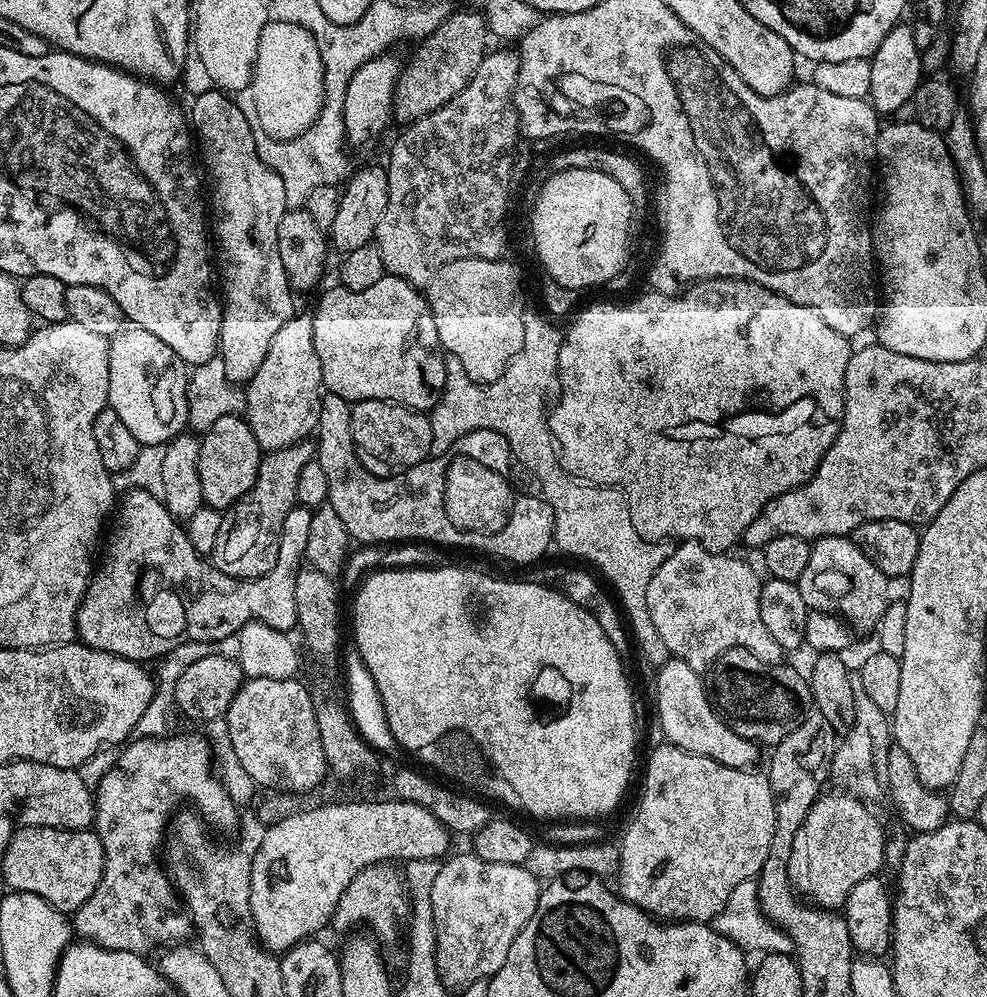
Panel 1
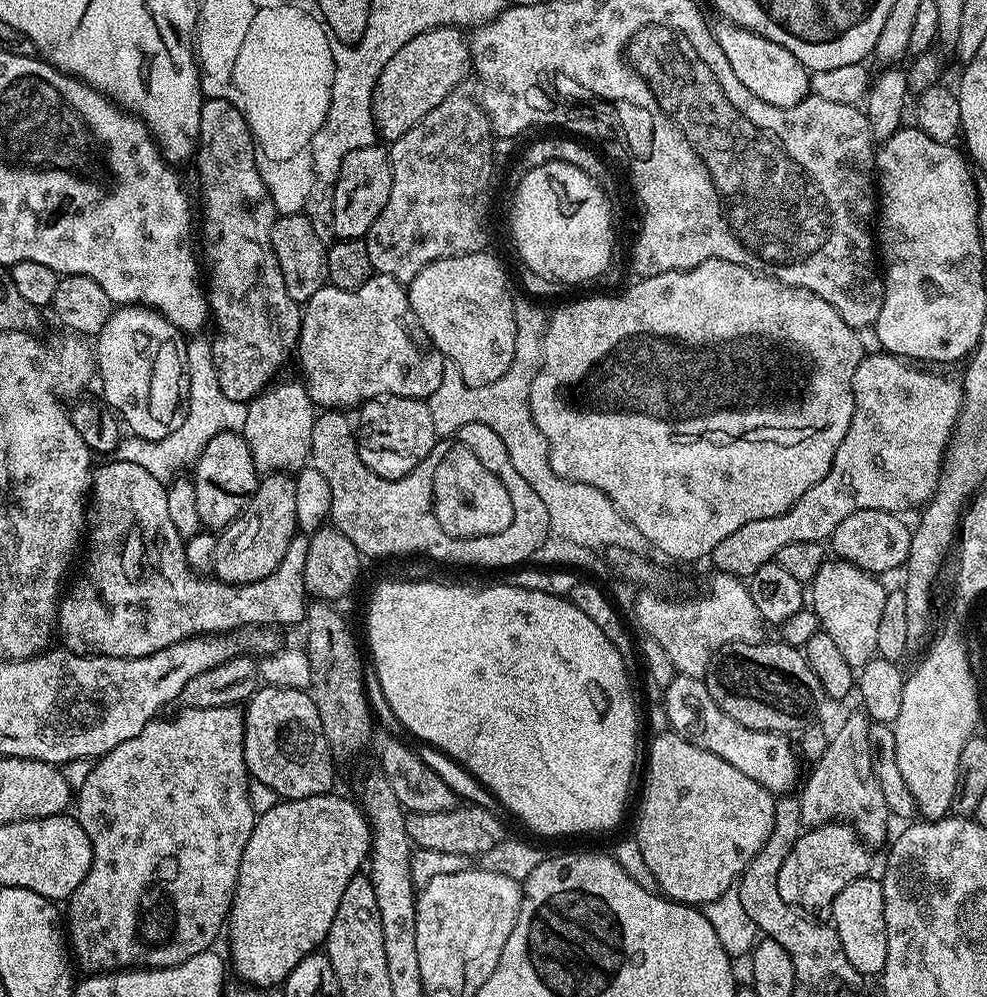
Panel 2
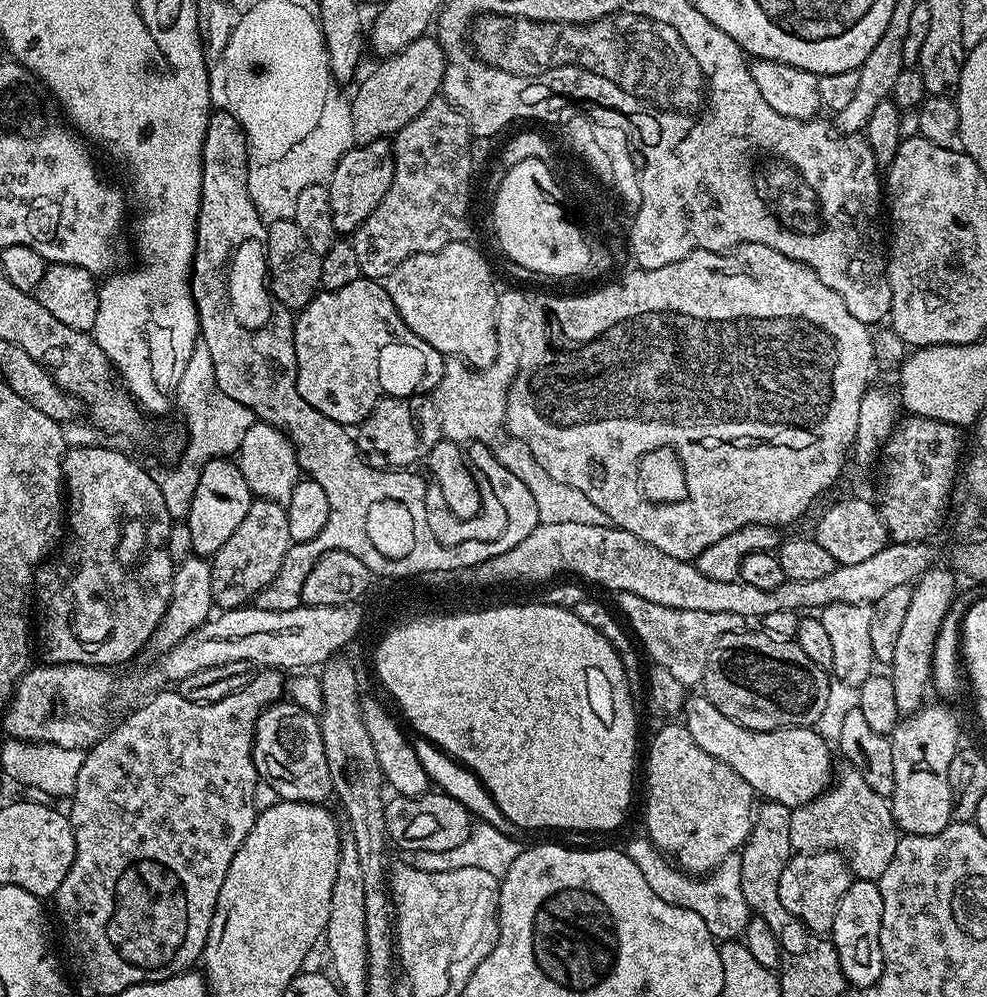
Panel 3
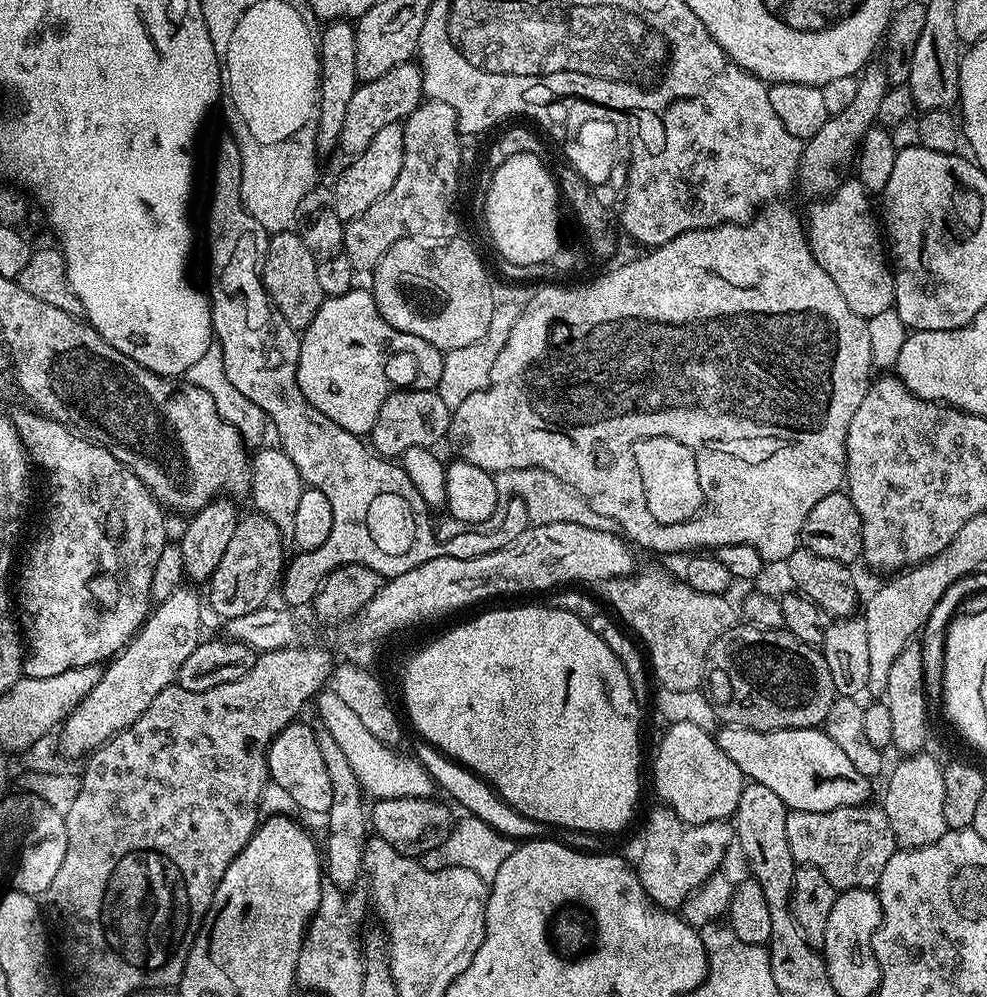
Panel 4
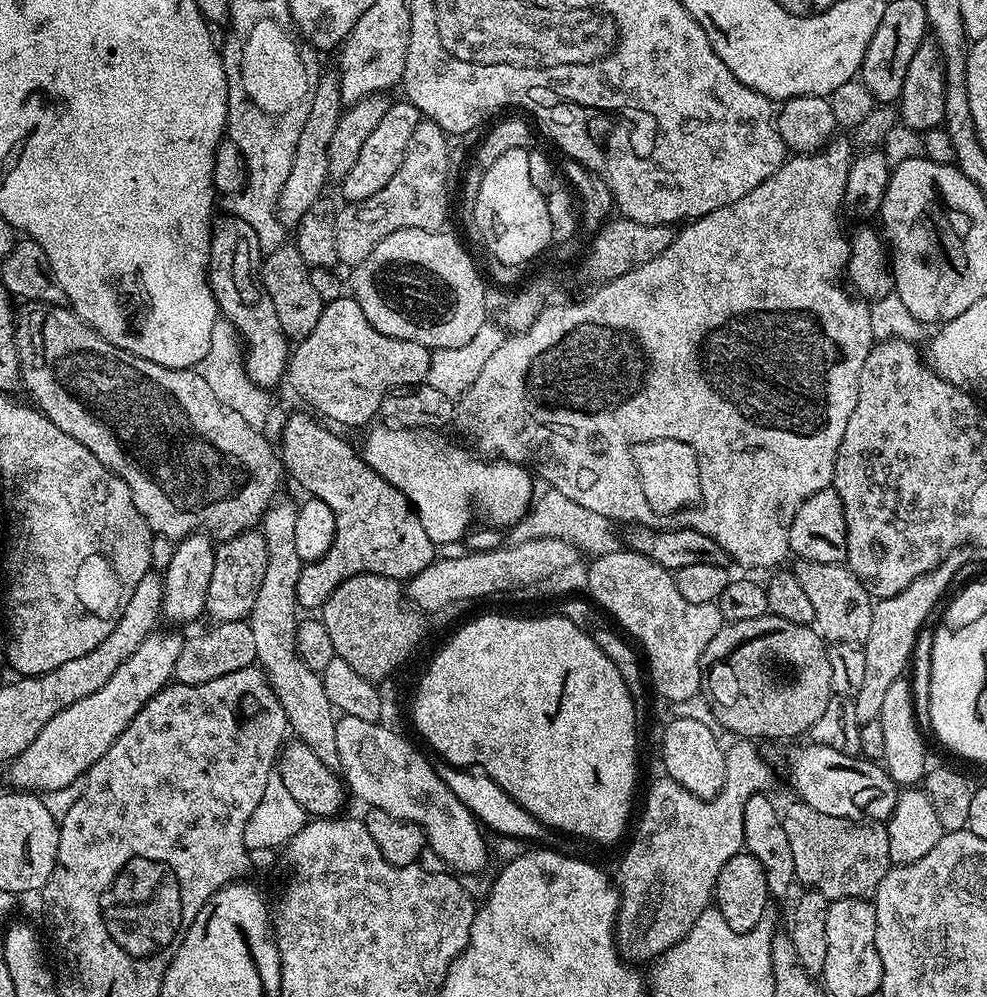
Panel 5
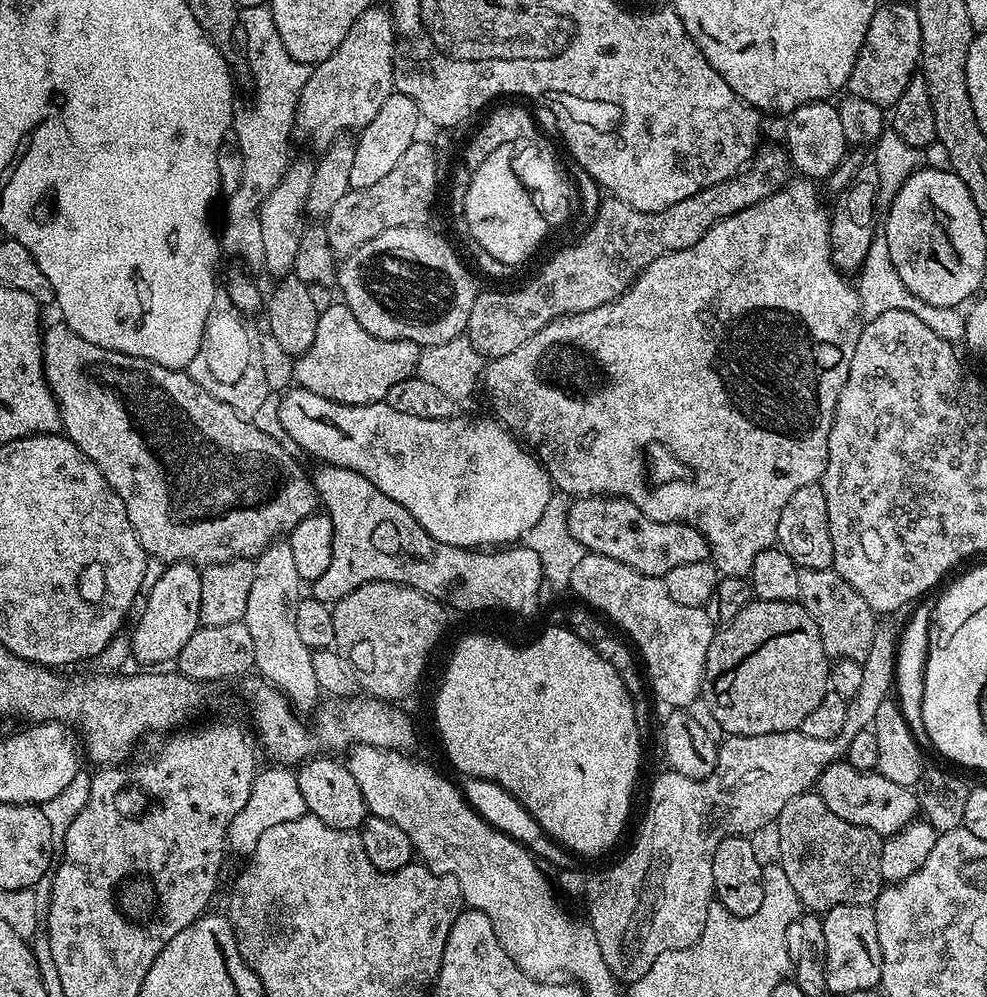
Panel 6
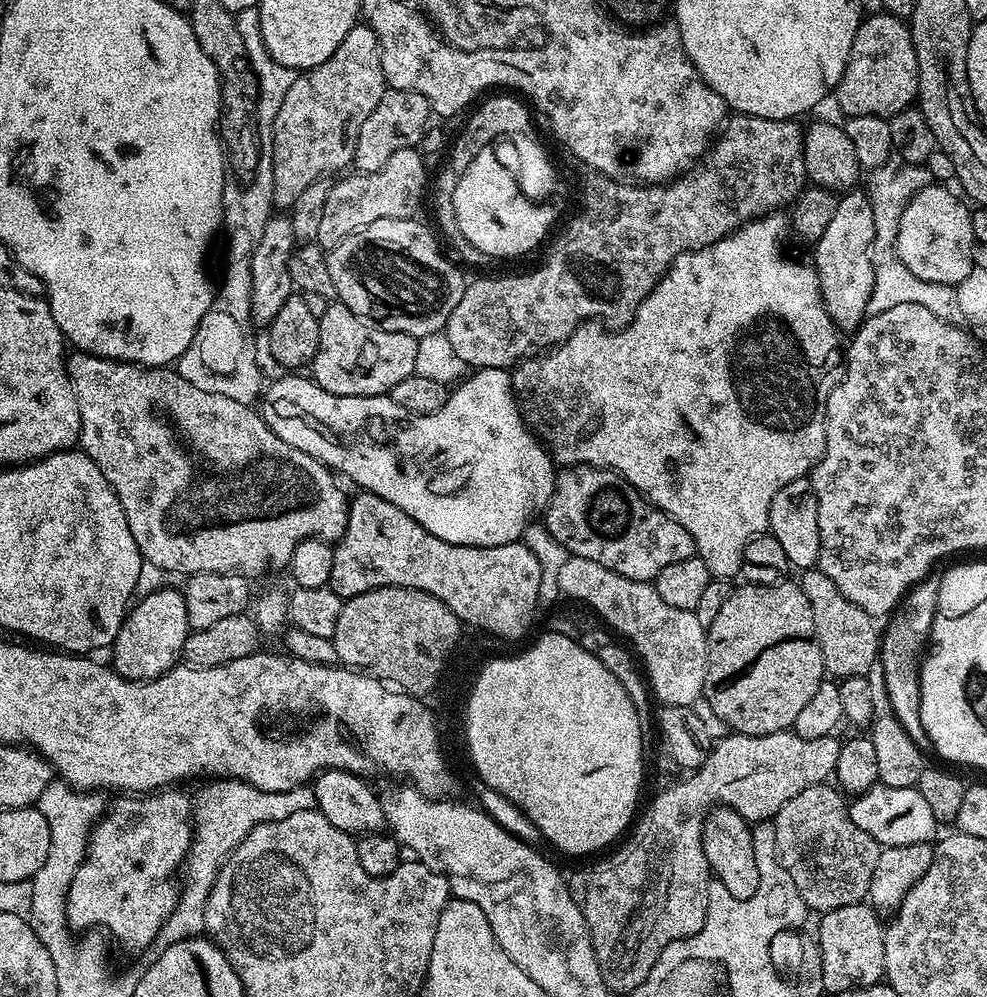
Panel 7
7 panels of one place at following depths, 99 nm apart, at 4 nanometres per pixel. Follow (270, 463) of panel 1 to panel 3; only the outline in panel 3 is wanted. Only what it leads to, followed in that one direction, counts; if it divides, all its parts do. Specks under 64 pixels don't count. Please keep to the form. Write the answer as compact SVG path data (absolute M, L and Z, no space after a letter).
M253 499L250 510L246 510L246 518L238 522L238 530L234 530L226 546L222 546L222 550L211 557L213 605L220 610L251 605L256 595L270 586L270 582L274 582L274 574L278 574L282 558L286 558L286 550L292 543L285 505L276 500Z

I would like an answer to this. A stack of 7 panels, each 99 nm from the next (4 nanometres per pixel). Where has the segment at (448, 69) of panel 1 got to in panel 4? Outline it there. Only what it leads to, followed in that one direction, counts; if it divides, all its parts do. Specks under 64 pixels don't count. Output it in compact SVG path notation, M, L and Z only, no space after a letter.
M416 62L399 64L394 66L394 70L386 70L386 74L382 74L382 78L357 83L354 98L350 98L350 106L346 110L346 119L342 121L339 151L344 151L345 157L348 158L362 154L362 150L366 150L366 146L370 146L370 138L374 138L374 134L378 134L378 130L407 120L410 113L424 99L422 74L420 65Z

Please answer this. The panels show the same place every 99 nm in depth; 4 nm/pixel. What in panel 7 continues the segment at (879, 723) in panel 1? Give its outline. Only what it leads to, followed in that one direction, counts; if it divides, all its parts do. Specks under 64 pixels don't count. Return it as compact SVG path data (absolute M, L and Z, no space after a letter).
M825 782L802 790L802 794L790 798L790 802L786 802L786 806L782 806L782 810L776 812L774 823L776 856L786 874L790 874L790 882L798 886L802 902L813 913L823 914L830 910L838 910L842 906L859 904L867 897L870 878L874 878L874 866L878 866L882 846L874 838L870 838L866 830L854 826L854 818L850 818L848 804L839 787Z

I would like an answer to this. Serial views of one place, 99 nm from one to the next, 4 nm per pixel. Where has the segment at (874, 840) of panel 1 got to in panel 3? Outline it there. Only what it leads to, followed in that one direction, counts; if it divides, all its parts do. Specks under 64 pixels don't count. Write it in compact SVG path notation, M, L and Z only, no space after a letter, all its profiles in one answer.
M796 852L778 878L778 898L782 898L782 906L801 920L809 932L828 934L834 926L834 914L838 914L838 902L853 879L848 863L837 852Z

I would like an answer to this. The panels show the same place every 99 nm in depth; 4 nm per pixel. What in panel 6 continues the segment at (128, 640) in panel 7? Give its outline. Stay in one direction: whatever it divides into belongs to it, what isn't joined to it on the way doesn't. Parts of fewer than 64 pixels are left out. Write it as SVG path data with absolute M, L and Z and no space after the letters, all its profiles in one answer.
M186 561L169 563L165 567L162 578L154 582L154 590L150 590L143 597L144 609L140 612L140 617L136 620L136 625L130 631L132 642L133 661L137 660L140 666L164 666L167 662L175 661L176 656L190 642L190 637L199 630L202 625L200 622L200 610L202 608L202 578L200 577L201 569L197 565Z

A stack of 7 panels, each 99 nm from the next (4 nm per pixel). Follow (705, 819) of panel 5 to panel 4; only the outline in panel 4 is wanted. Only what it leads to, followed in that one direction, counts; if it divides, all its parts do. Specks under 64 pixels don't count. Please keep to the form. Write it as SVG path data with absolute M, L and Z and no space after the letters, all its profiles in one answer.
M663 806L648 816L649 824L644 828L644 849L640 852L638 875L644 892L657 908L676 910L684 899L698 886L707 882L709 876L724 860L724 851L730 844L730 828L727 823L715 820L709 824L688 824L679 820Z

